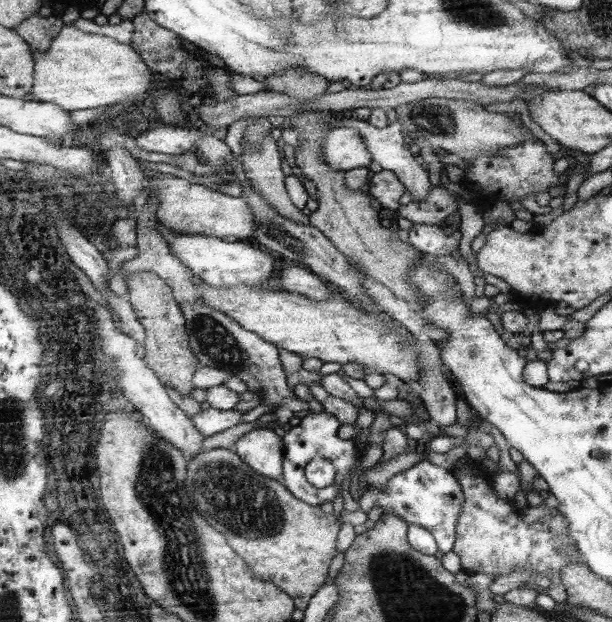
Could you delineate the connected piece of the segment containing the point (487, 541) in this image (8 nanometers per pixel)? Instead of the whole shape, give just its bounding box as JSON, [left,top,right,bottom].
[453,465,569,604]

